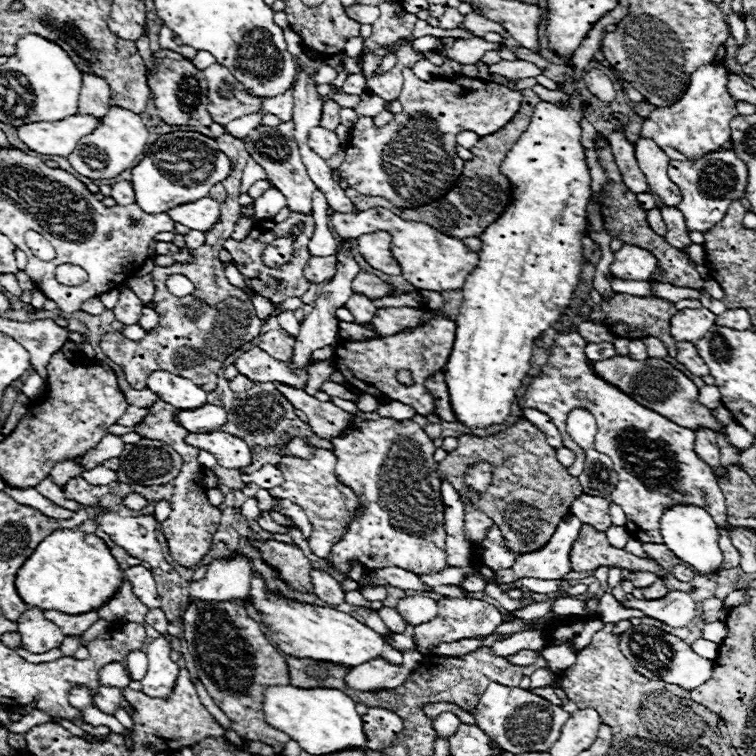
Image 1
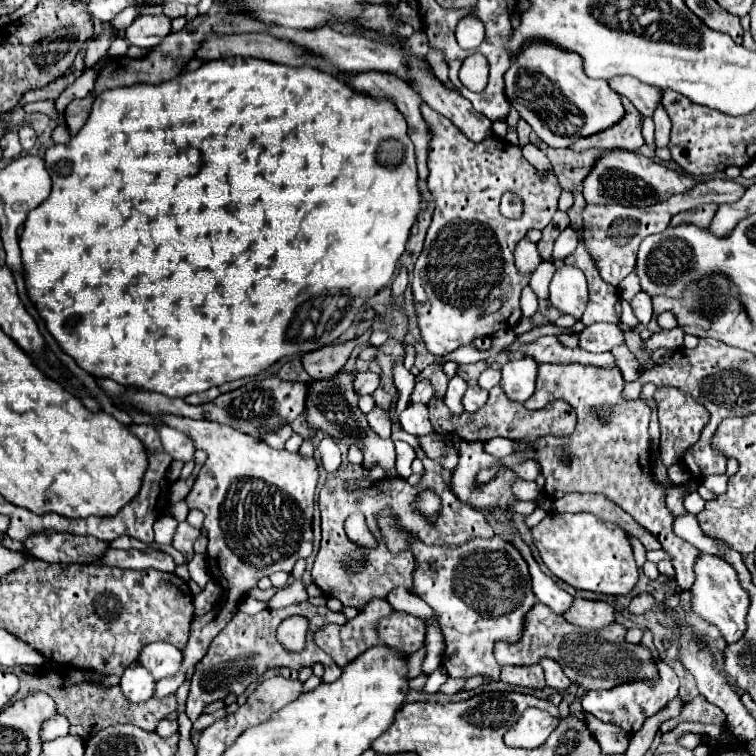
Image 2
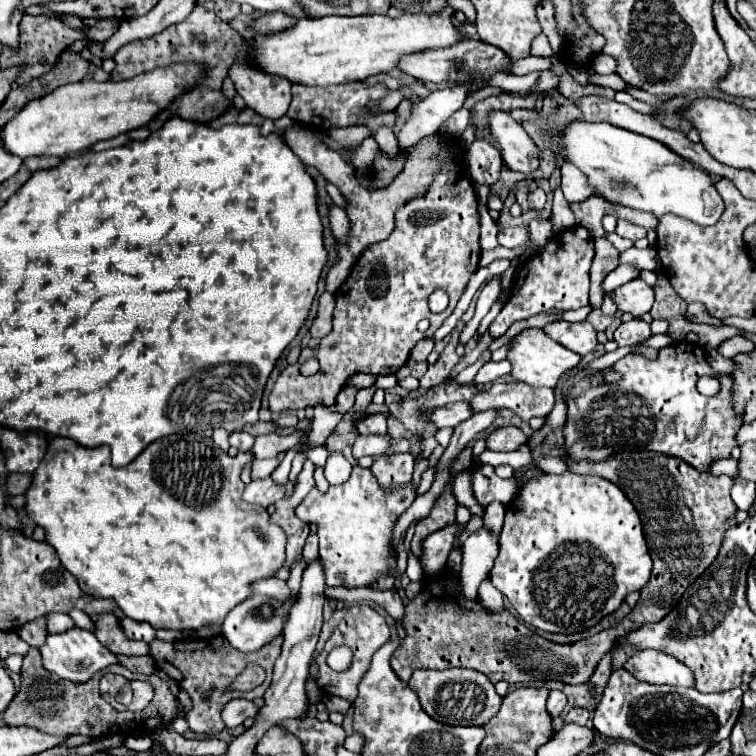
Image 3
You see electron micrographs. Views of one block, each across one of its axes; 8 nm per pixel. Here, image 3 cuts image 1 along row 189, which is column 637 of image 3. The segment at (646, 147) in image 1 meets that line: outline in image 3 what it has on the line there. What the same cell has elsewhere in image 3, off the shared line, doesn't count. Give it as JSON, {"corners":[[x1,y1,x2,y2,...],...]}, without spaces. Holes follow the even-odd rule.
{"corners":[[636,650,626,662,624,670,638,680,670,686,692,686,692,672,674,656,658,650]]}

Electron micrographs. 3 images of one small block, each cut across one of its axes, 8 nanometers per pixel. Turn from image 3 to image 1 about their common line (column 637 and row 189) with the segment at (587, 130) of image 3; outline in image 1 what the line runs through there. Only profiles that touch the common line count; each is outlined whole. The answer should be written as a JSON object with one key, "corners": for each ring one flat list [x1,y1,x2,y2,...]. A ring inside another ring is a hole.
{"corners":[[170,132,170,134,162,134,148,150,148,154,142,158,142,162,138,166,132,168,132,186,134,186,134,194,136,194,136,204,148,212,148,214,156,214,156,212,166,212,178,204,184,202,194,202,200,200,208,194,208,190,216,184,222,182,230,172,230,160,226,158,226,154,222,154,214,142,214,138,208,138,200,132]]}

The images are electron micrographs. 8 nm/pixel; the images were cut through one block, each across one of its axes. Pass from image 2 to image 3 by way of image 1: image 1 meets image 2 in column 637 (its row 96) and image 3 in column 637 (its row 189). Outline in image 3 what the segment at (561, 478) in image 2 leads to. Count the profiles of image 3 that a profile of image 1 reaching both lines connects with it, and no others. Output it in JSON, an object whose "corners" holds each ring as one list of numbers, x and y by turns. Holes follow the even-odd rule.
{"corners":[[688,344,684,350,680,346,666,346,658,350,654,360,642,354,628,354,610,366,612,372,620,374,620,380,608,384,604,380,604,370,600,376,586,376,576,382,566,392,568,404,568,420,564,424,564,458,580,462,580,460,608,460,622,452,658,452,666,456,682,458,684,462,692,464,696,470,704,472,706,464,716,458,730,456,730,450,738,446,734,442,736,430,742,422,736,418,730,398,732,378,730,374,716,374,710,364,706,362,706,352,698,344],[700,376,714,376,720,380,720,392,716,396,704,396,696,390,696,382]]}

